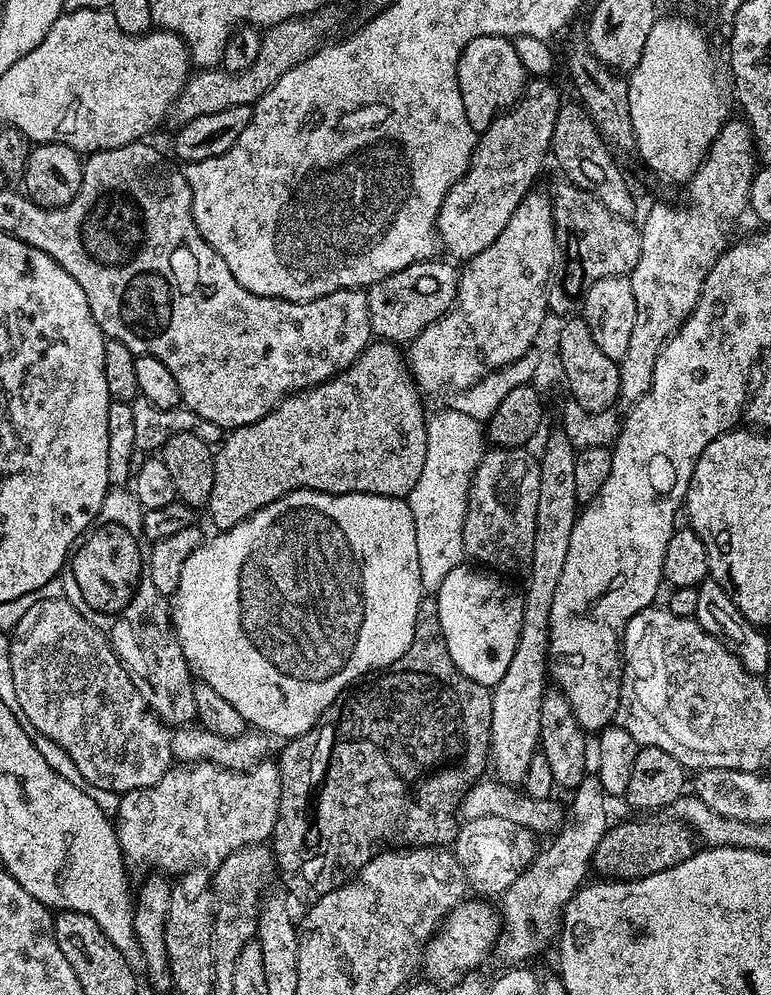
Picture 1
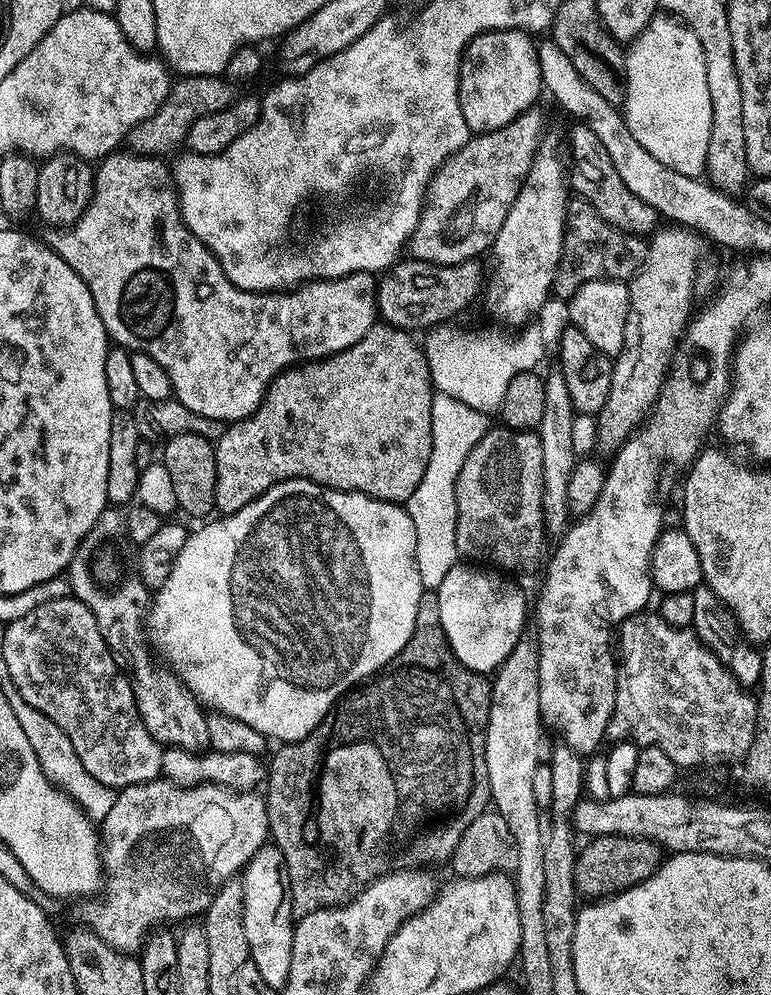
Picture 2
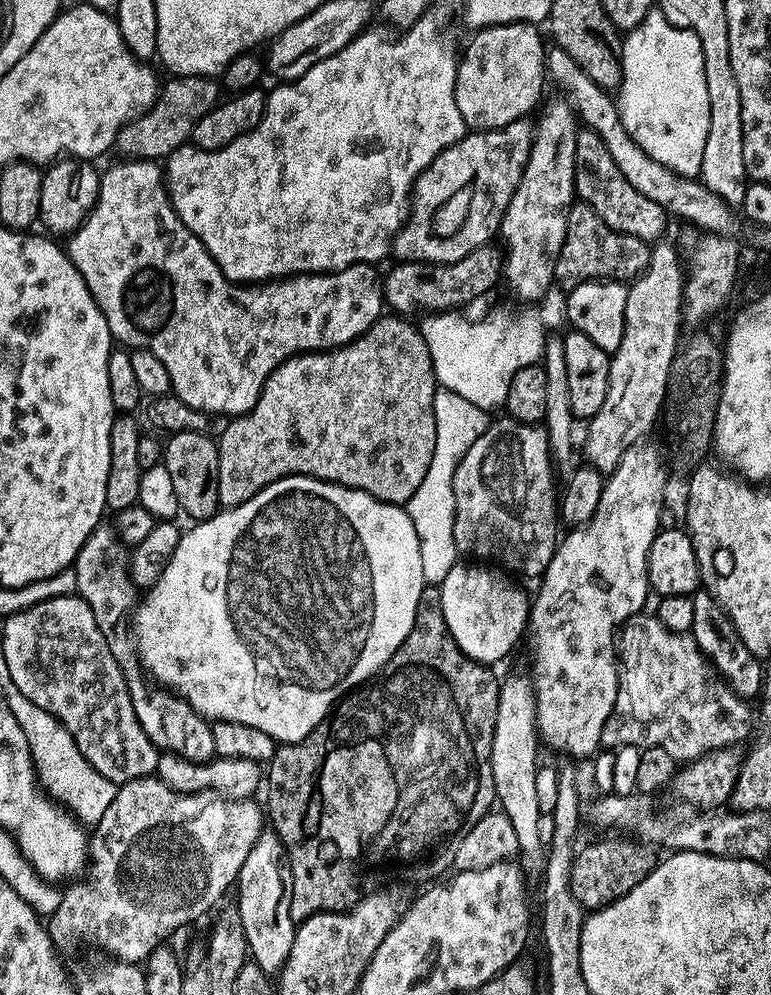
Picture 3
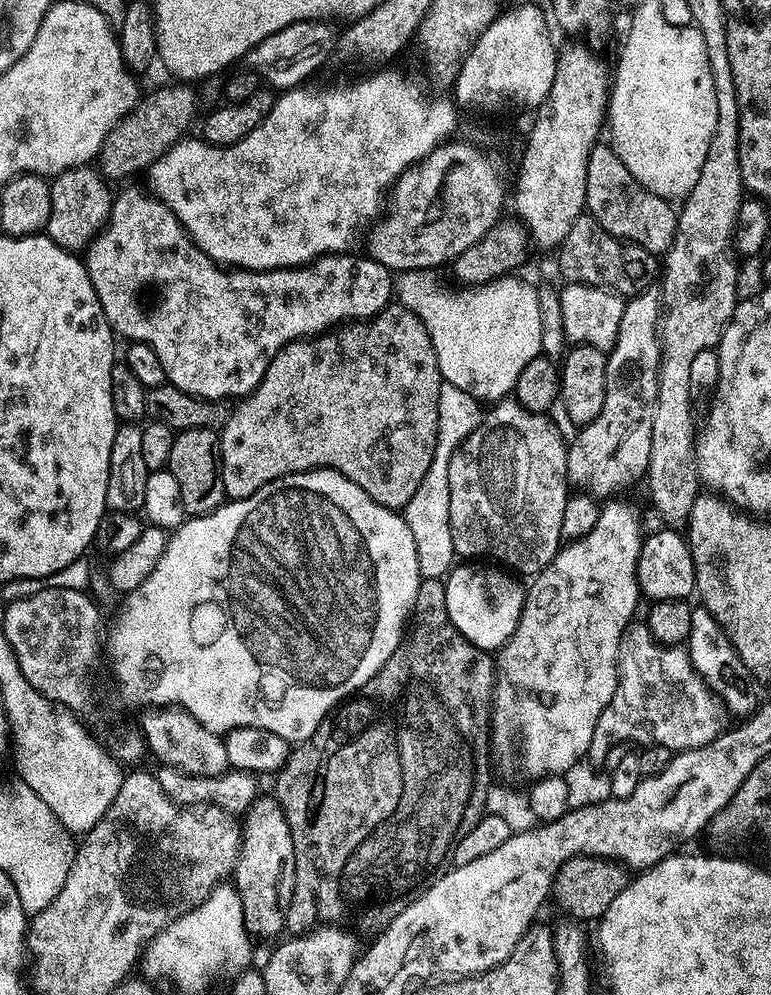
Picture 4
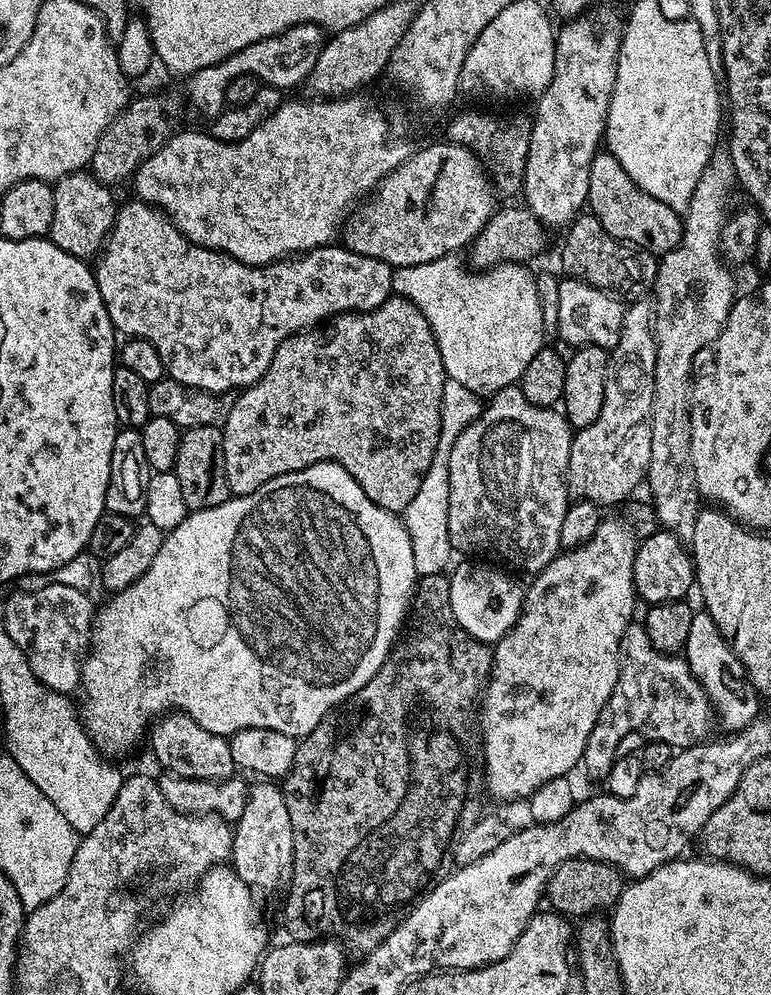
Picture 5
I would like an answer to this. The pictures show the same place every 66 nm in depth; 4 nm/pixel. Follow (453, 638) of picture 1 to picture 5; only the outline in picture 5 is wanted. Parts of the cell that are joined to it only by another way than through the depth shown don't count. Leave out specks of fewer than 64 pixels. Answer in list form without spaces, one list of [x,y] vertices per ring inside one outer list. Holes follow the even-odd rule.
[[[488,562],[468,563],[472,564],[457,563],[451,569],[450,606],[454,610],[454,618],[471,636],[492,646],[516,625],[516,619],[520,617],[520,606],[524,603],[524,592],[507,576],[507,571]]]

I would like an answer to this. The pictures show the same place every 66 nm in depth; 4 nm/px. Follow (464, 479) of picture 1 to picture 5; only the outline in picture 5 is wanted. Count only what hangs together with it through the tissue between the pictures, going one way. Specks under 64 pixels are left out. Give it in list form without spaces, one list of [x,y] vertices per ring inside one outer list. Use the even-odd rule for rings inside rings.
[[[445,379],[442,386],[442,422],[440,423],[438,450],[434,454],[434,462],[430,462],[430,470],[426,470],[426,474],[422,478],[422,486],[418,486],[418,494],[414,494],[410,506],[406,506],[402,513],[404,529],[408,532],[410,546],[414,550],[414,570],[417,577],[444,572],[453,563],[454,549],[450,542],[450,530],[448,529],[450,450],[454,446],[458,434],[462,434],[462,430],[466,430],[466,426],[473,424],[480,416],[481,411],[482,400],[474,390],[466,390],[466,386],[462,386],[462,382]]]

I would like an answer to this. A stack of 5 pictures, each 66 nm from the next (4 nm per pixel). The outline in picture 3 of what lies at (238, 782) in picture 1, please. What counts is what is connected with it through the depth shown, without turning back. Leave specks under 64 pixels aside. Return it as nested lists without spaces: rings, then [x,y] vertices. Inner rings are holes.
[[[155,775],[143,776],[137,780],[128,780],[119,785],[117,793],[114,794],[114,802],[107,807],[106,814],[103,814],[101,820],[91,829],[88,841],[89,861],[86,865],[86,875],[79,882],[71,883],[68,886],[70,888],[65,890],[64,896],[62,892],[47,917],[46,927],[52,936],[52,943],[56,945],[57,949],[65,950],[64,948],[78,943],[79,940],[85,940],[86,943],[101,948],[104,954],[109,957],[118,960],[129,960],[132,964],[147,961],[148,956],[155,950],[157,945],[168,938],[164,936],[178,931],[179,928],[186,927],[187,924],[194,923],[199,916],[206,915],[208,911],[211,913],[221,903],[219,900],[223,898],[224,891],[227,888],[229,891],[239,880],[242,862],[246,862],[246,854],[250,854],[250,850],[254,850],[254,842],[258,842],[260,833],[265,831],[266,828],[265,813],[262,811],[261,805],[259,808],[255,804],[256,802],[252,798],[233,800],[230,796],[221,796],[219,792],[176,792],[170,786],[163,784]]]

